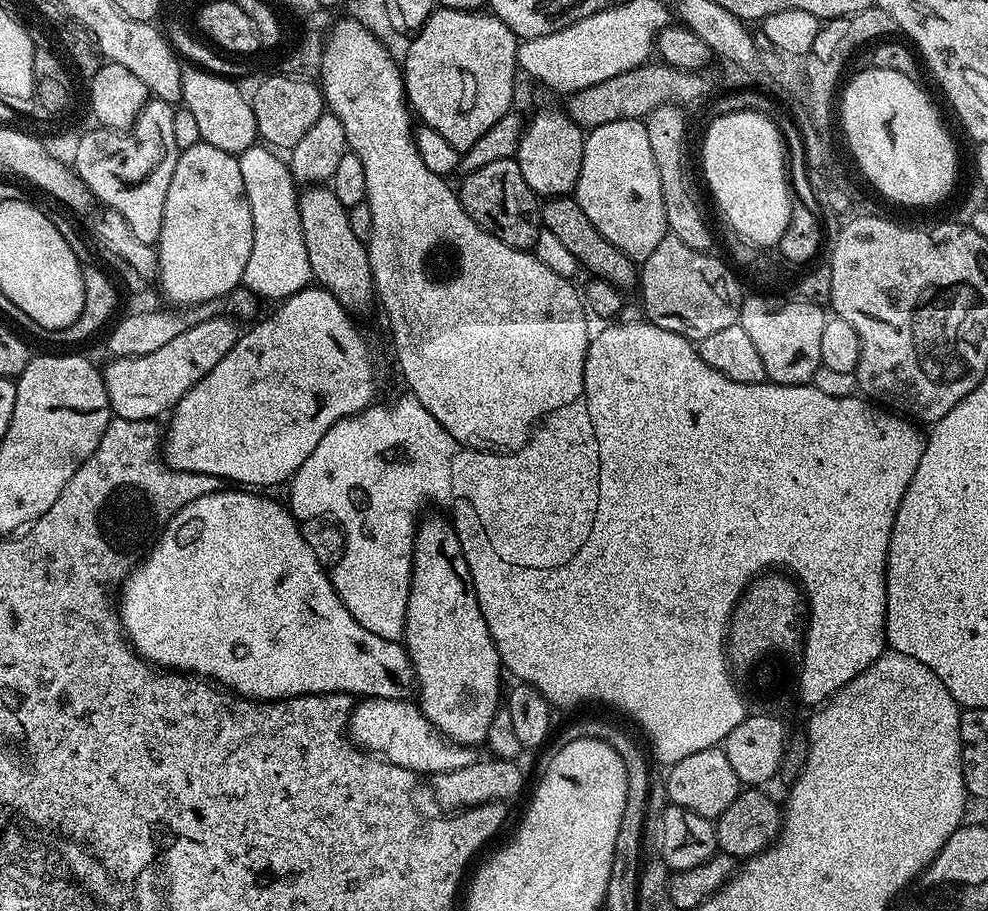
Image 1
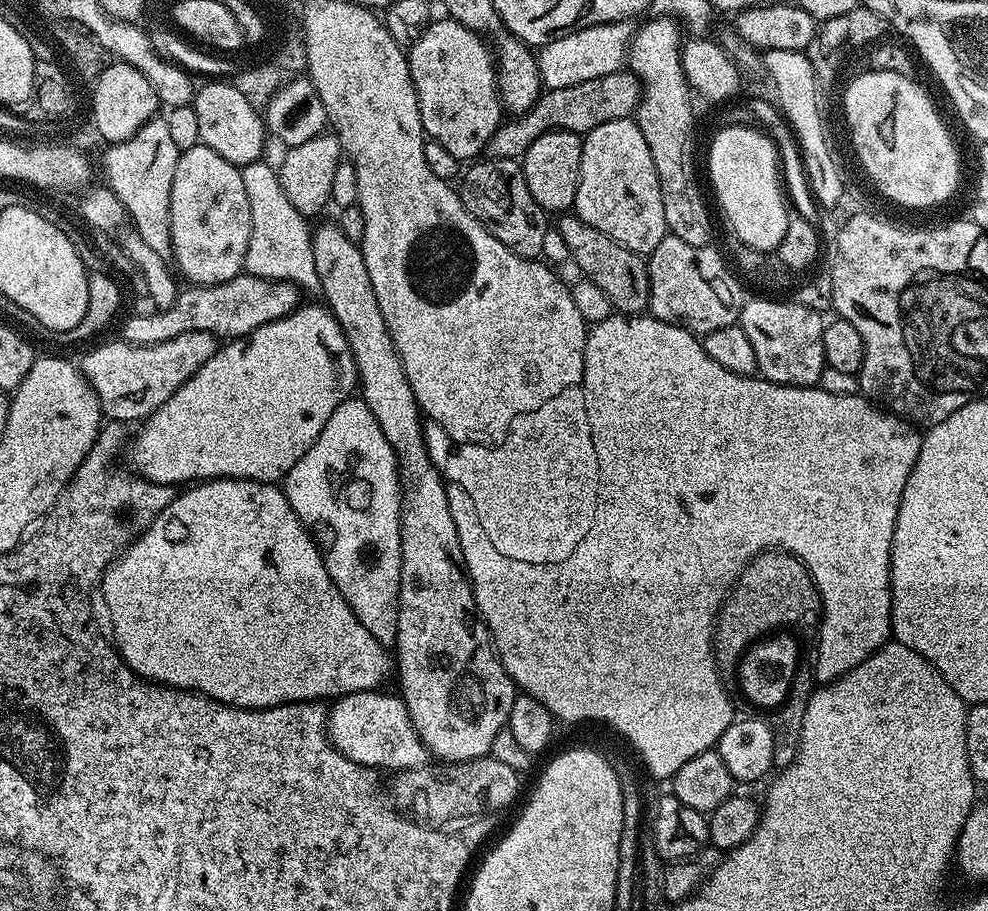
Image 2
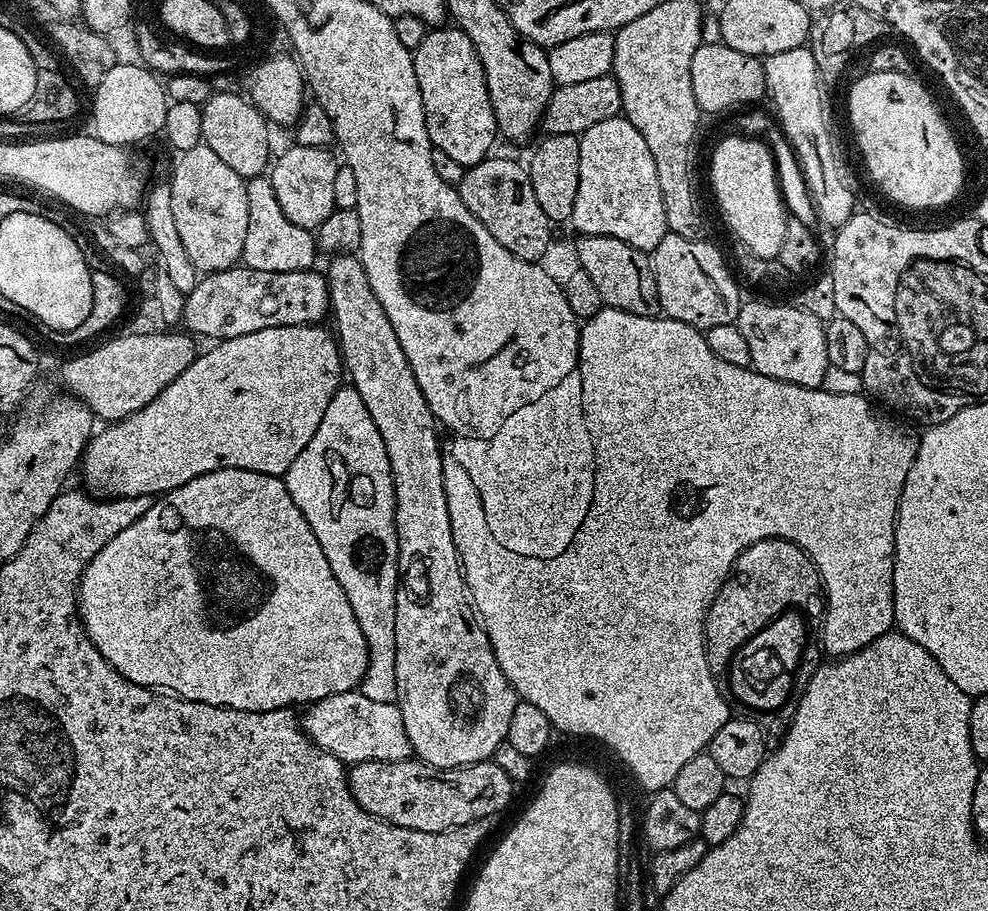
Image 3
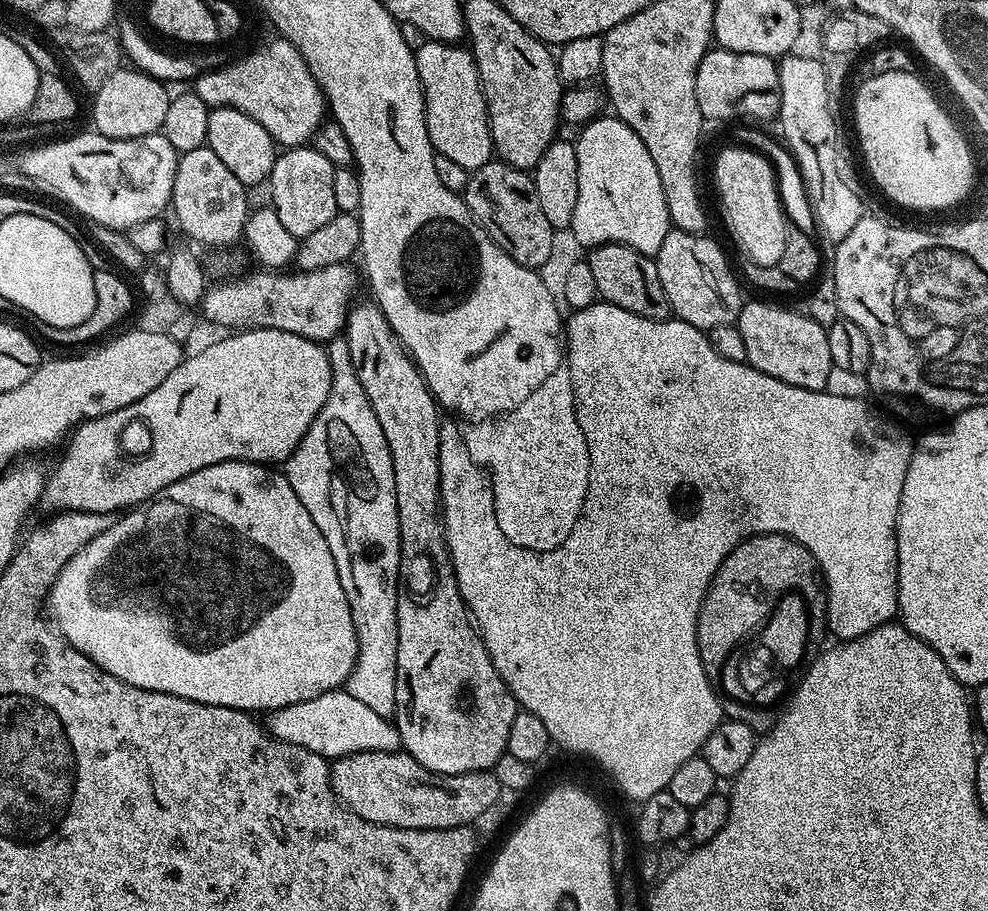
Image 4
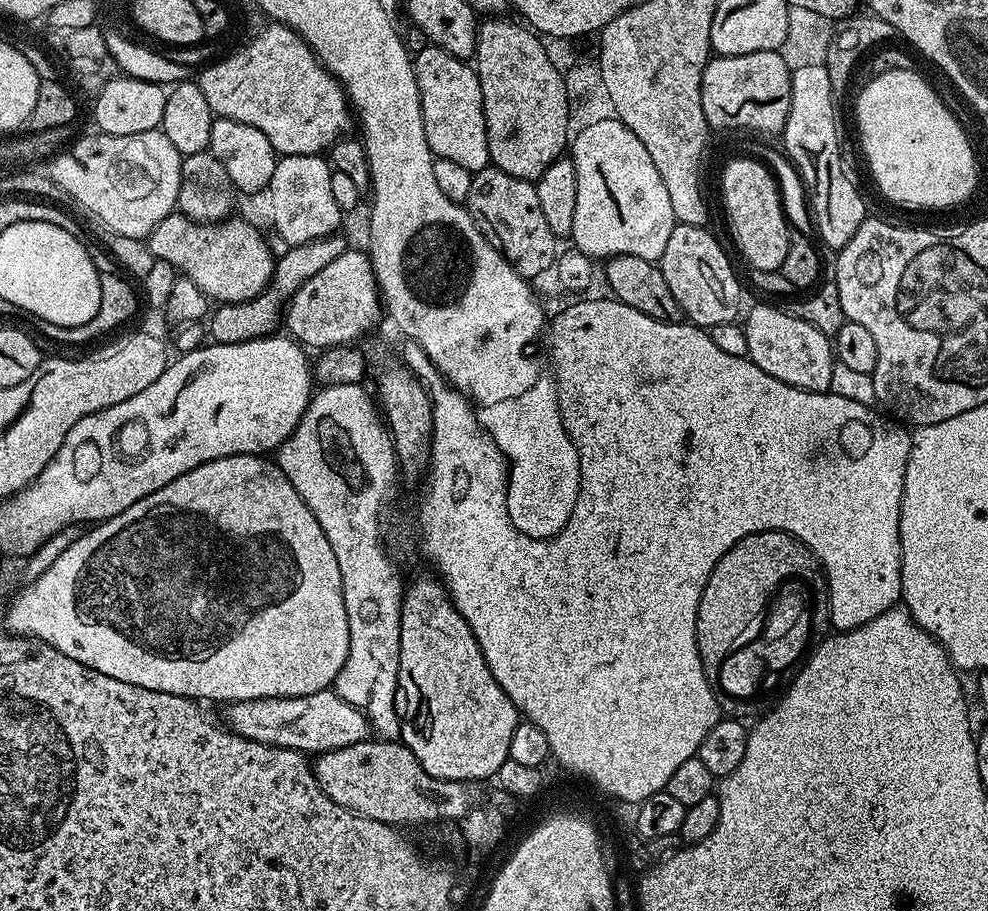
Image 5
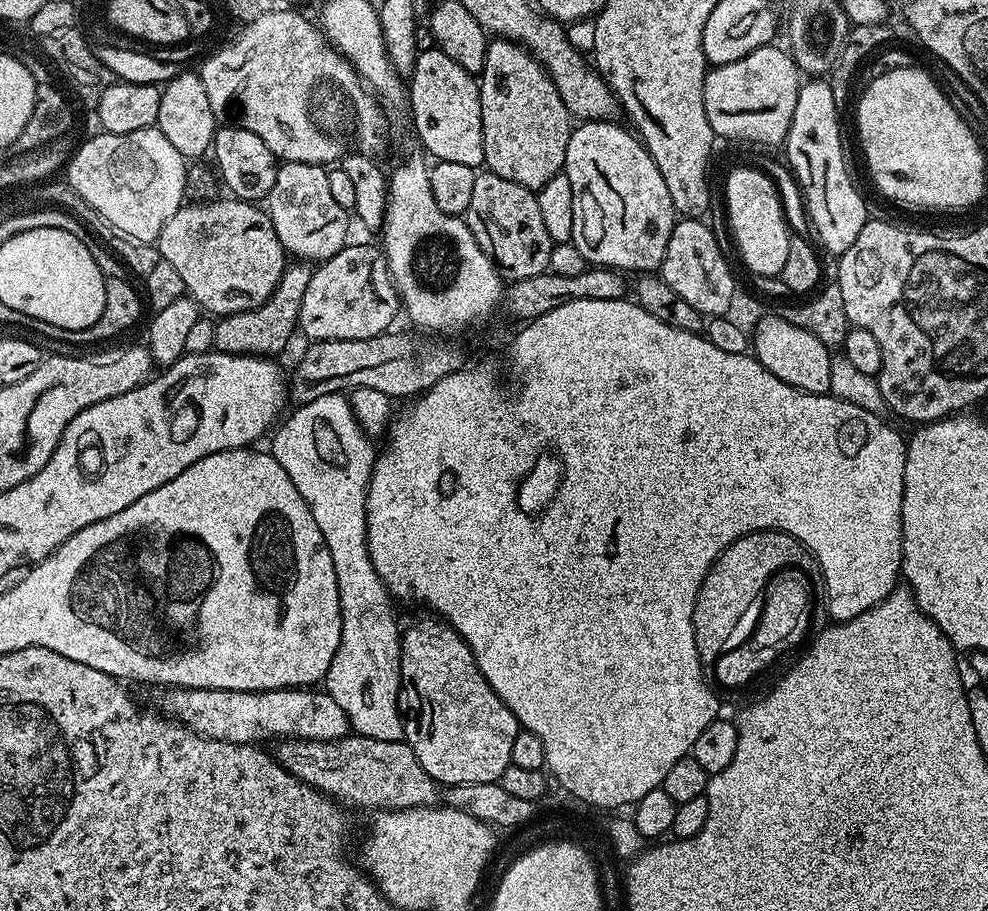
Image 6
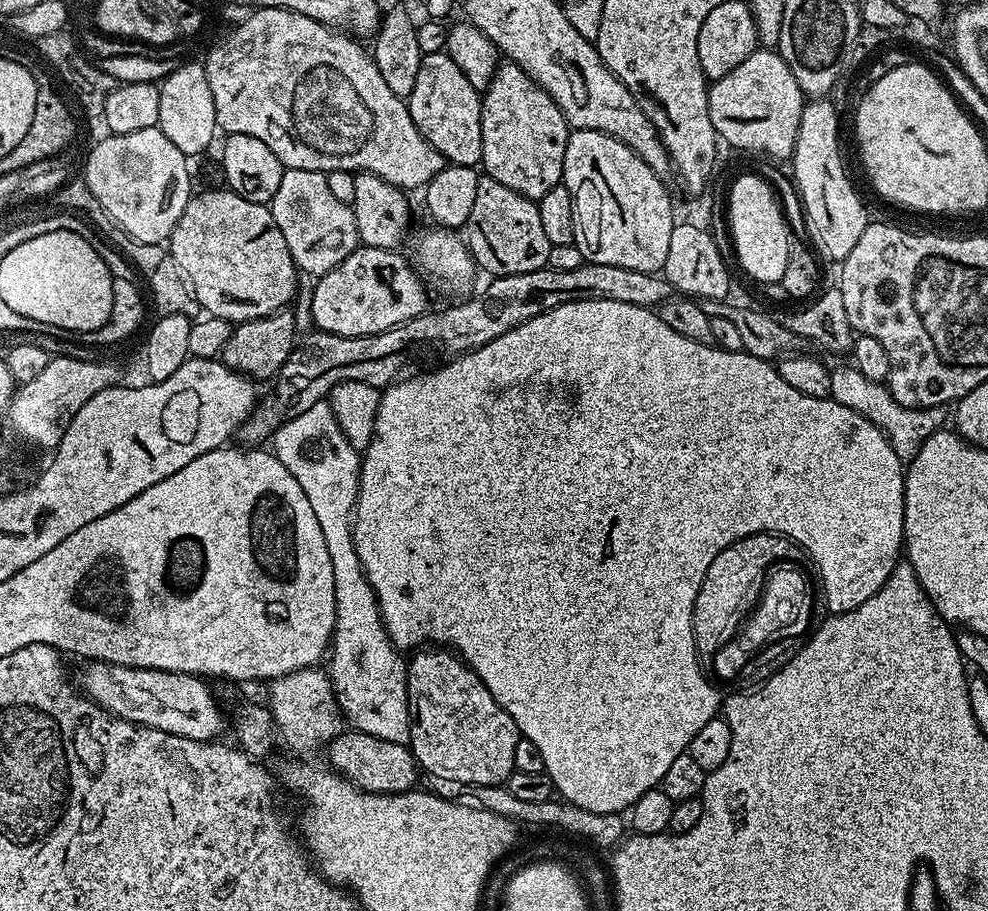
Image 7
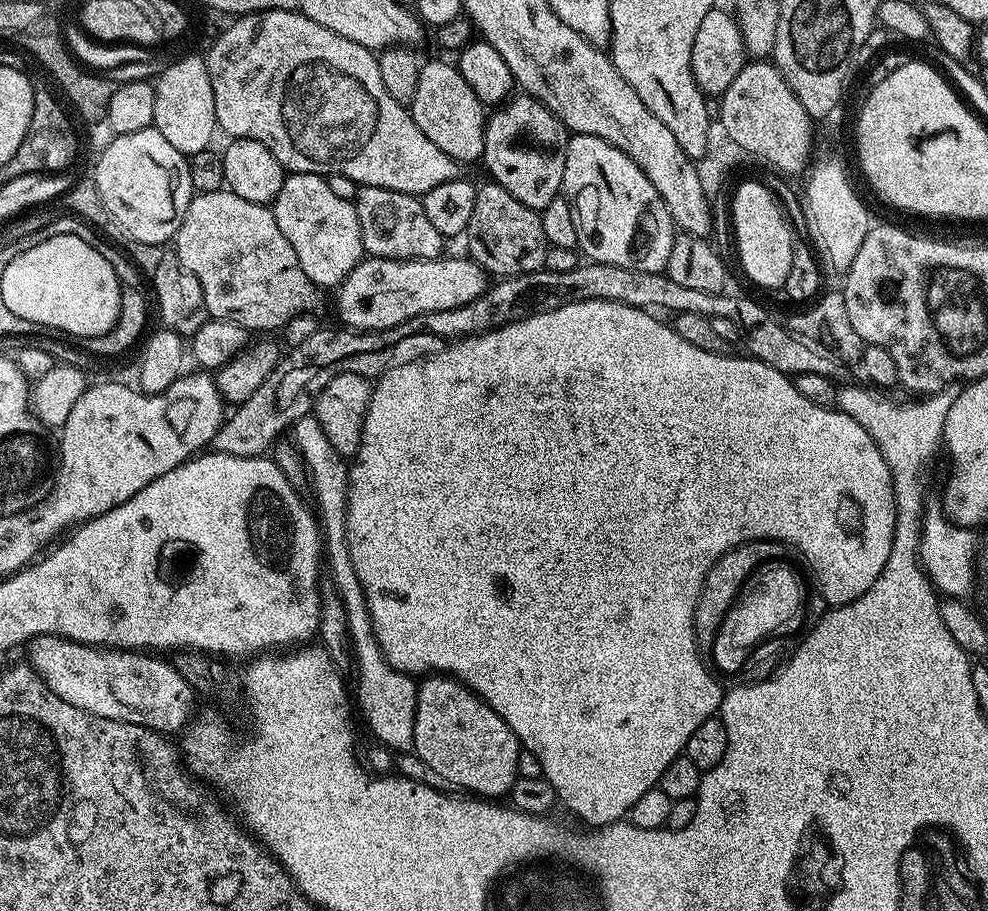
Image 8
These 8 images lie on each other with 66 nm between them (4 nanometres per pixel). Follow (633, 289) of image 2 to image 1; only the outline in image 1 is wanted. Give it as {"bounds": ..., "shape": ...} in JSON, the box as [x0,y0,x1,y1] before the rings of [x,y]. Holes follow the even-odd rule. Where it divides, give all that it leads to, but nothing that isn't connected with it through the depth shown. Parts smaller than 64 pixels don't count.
{"bounds":[540,195,638,288],"shape":[[[571,195],[549,197],[540,209],[541,225],[554,234],[558,242],[574,255],[577,263],[584,269],[590,270],[593,277],[610,281],[621,288],[632,287],[637,283],[638,270],[635,261],[629,259],[616,246],[606,242],[598,230],[589,222],[585,211],[578,206],[575,197]]]}

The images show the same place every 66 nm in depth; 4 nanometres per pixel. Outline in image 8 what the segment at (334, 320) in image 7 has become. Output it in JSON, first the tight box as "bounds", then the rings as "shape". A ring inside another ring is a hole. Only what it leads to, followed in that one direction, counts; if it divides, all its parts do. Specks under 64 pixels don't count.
{"bounds":[335,254,490,332],"shape":[[[445,254],[438,260],[391,260],[381,256],[368,256],[346,274],[346,278],[335,289],[336,316],[341,325],[358,332],[381,332],[398,326],[410,318],[418,318],[427,312],[454,310],[474,302],[490,287],[489,273],[467,255]]]}

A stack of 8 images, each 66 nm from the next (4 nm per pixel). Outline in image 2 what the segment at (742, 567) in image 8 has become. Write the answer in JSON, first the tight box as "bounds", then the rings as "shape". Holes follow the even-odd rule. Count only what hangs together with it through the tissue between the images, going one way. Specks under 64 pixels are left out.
{"bounds":[712,550,821,678],"shape":[[[769,550],[758,553],[736,579],[736,585],[729,592],[728,599],[725,600],[719,616],[716,617],[716,631],[712,633],[712,653],[721,677],[728,678],[735,673],[741,656],[757,640],[777,630],[787,629],[784,628],[787,624],[804,623],[806,627],[815,629],[821,616],[820,592],[816,589],[814,578],[805,564],[790,552]]]}

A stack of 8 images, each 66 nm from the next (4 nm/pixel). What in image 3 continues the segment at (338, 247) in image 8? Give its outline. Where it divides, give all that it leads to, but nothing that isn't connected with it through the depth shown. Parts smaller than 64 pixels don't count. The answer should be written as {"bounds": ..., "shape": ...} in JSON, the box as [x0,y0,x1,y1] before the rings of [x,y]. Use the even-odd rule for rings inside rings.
{"bounds":[270,146,338,230],"shape":[[[291,146],[280,157],[275,157],[270,168],[270,179],[278,205],[282,212],[295,226],[315,230],[326,218],[330,218],[336,209],[334,202],[334,174],[338,167],[335,155],[331,156],[328,148],[314,146]]]}

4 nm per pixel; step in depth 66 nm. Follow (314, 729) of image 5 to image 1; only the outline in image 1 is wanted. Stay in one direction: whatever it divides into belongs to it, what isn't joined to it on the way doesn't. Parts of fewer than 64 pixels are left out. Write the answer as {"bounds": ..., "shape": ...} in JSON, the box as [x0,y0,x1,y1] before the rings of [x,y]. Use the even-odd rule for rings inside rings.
{"bounds":[348,698,478,774],"shape":[[[364,698],[353,707],[348,720],[348,735],[353,744],[366,752],[383,754],[394,766],[402,766],[417,774],[439,774],[462,770],[478,759],[477,749],[467,744],[454,744],[420,712],[411,699],[387,700]]]}

